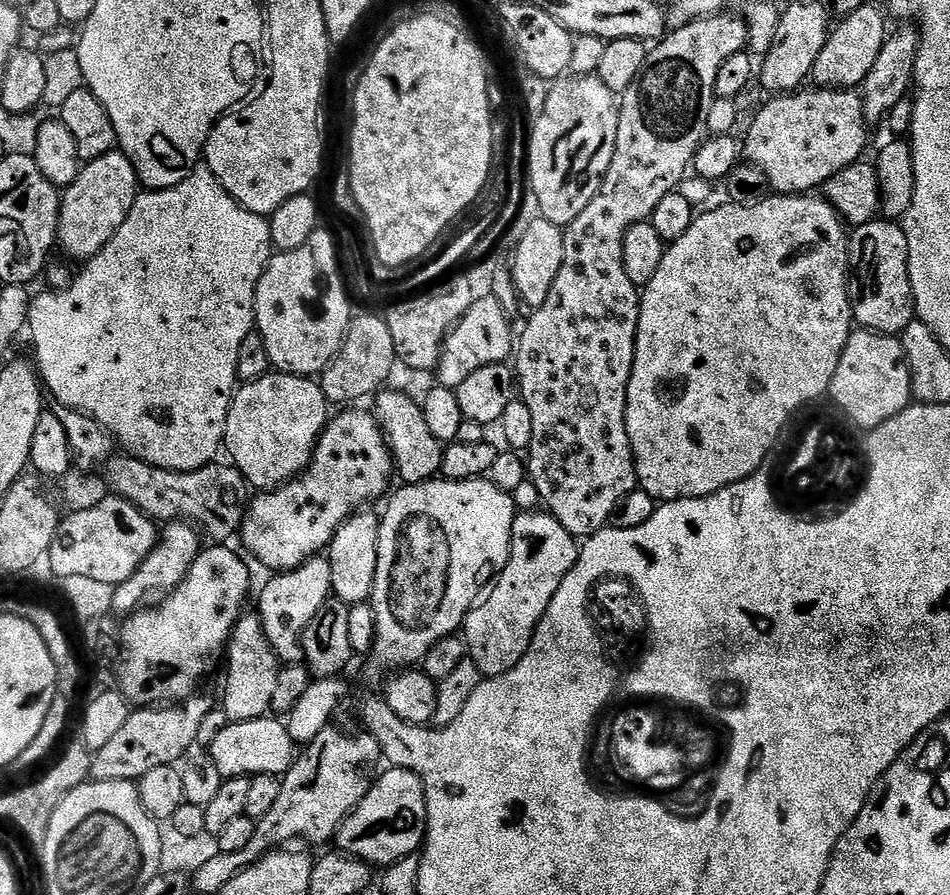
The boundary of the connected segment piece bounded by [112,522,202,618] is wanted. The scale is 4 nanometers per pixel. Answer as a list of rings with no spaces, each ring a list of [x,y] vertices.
[[[172,522],[165,528],[168,529],[165,532],[163,529],[152,552],[138,566],[137,572],[128,581],[115,587],[112,612],[120,615],[120,618],[127,618],[133,612],[139,612],[141,608],[151,605],[173,592],[190,570],[190,566],[196,561],[196,557],[200,555],[202,536],[191,523]]]

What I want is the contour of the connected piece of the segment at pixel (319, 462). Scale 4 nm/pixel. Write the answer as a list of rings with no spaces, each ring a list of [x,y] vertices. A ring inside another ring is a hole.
[[[360,406],[337,412],[340,413],[337,416],[335,413],[324,427],[308,469],[280,488],[261,491],[257,495],[260,497],[257,500],[255,497],[249,503],[244,514],[244,523],[240,525],[238,533],[239,539],[244,539],[244,544],[252,551],[253,558],[258,563],[273,568],[273,573],[289,572],[291,568],[302,566],[312,557],[321,555],[349,516],[354,515],[361,506],[371,505],[368,503],[378,499],[384,491],[389,491],[388,475],[391,477],[394,472],[392,452],[384,440],[375,415],[371,411],[363,412]]]

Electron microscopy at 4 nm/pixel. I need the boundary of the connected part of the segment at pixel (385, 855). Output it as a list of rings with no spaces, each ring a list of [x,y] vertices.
[[[389,767],[387,771],[374,780],[362,802],[358,802],[355,810],[340,823],[334,837],[339,851],[380,870],[402,858],[417,855],[428,828],[426,790],[422,786],[422,778],[405,768]]]

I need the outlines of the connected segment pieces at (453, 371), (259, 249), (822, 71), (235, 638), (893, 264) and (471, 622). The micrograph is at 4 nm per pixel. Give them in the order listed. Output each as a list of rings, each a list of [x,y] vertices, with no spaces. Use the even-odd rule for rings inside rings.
[[[490,294],[481,295],[466,310],[466,314],[448,332],[444,340],[444,349],[440,354],[440,364],[437,366],[434,376],[438,378],[439,387],[455,390],[474,374],[474,370],[482,370],[482,366],[491,364],[503,364],[513,355],[514,332],[512,336],[513,321],[498,306],[496,299]]]
[[[197,167],[178,186],[144,190],[137,195],[126,222],[118,226],[114,238],[102,246],[102,250],[83,265],[80,273],[71,277],[71,283],[59,290],[47,290],[41,296],[33,295],[29,306],[27,335],[32,335],[32,348],[36,351],[34,363],[39,371],[43,387],[57,400],[57,405],[84,412],[93,421],[97,420],[110,435],[116,436],[121,449],[127,450],[137,460],[144,460],[171,472],[193,472],[213,463],[221,455],[226,430],[226,418],[234,389],[238,381],[238,350],[246,334],[256,326],[256,291],[258,282],[272,259],[274,249],[270,238],[270,226],[263,216],[246,210],[218,182],[207,167]]]
[[[866,2],[861,8],[854,10],[854,14],[843,17],[839,21],[840,25],[837,23],[831,29],[828,41],[822,47],[818,60],[814,62],[810,75],[817,85],[845,90],[856,90],[863,85],[866,74],[870,74],[870,69],[874,67],[878,54],[882,54],[882,46],[890,35],[889,17],[885,9],[879,3],[876,4]]]
[[[241,615],[228,639],[226,664],[228,677],[224,680],[224,712],[229,721],[258,720],[272,712],[274,686],[278,686],[278,674],[282,667],[277,660],[266,634],[262,630],[259,615]]]
[[[877,218],[851,233],[848,242],[848,293],[852,299],[852,319],[861,329],[896,336],[904,332],[916,315],[910,274],[908,273],[908,239],[899,223]]]
[[[521,511],[517,515],[512,527],[510,558],[487,595],[469,612],[462,629],[468,656],[485,677],[506,674],[528,653],[536,627],[554,594],[558,594],[562,578],[570,574],[574,562],[580,557],[580,550],[577,537],[570,535],[566,526],[547,511]]]

